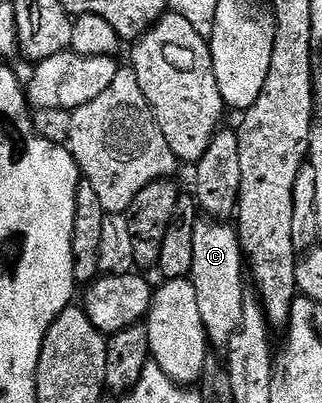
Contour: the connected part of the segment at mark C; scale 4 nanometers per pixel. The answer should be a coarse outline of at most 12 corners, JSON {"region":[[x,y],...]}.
{"region":[[199,219],[192,270],[206,339],[225,349],[242,327],[242,243]]}

